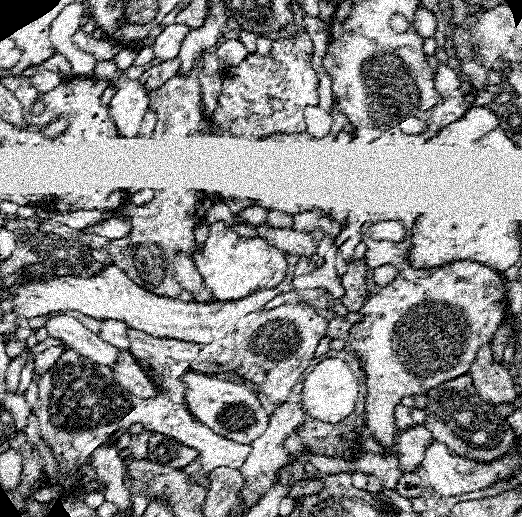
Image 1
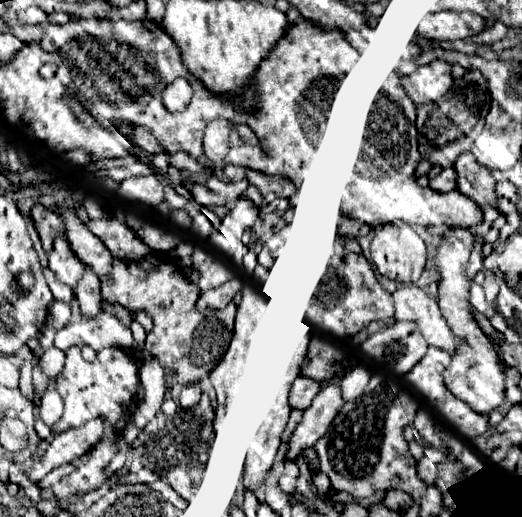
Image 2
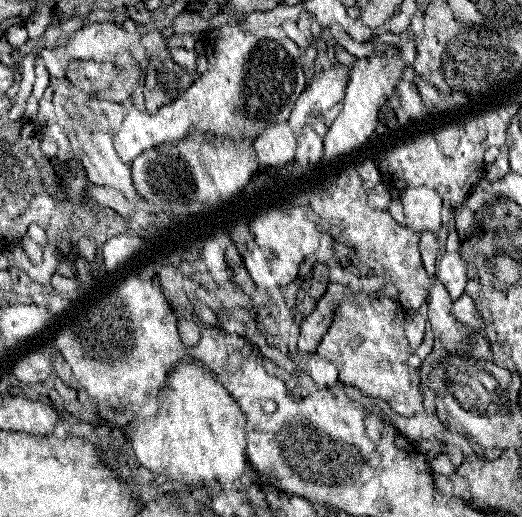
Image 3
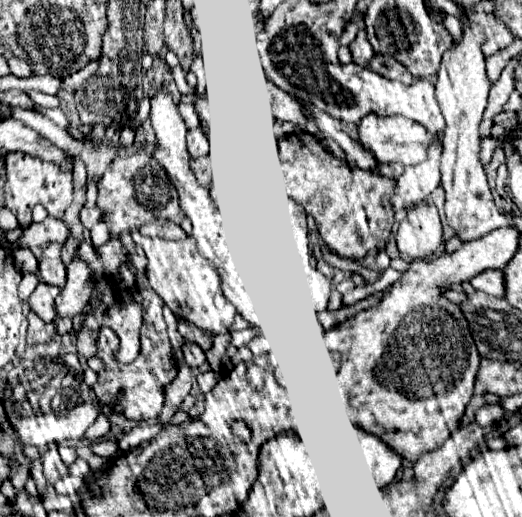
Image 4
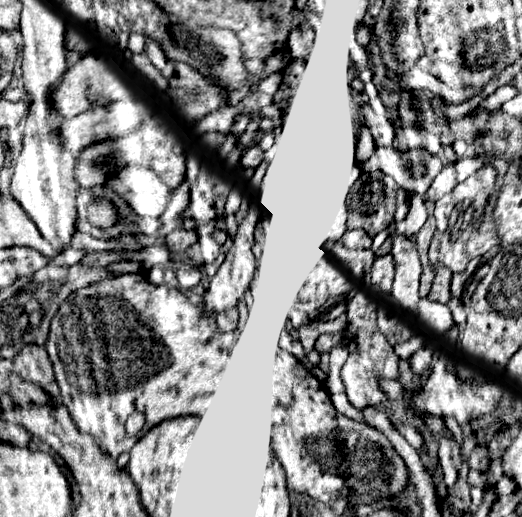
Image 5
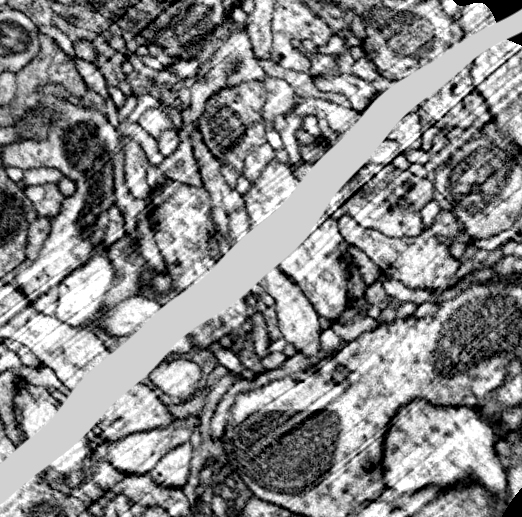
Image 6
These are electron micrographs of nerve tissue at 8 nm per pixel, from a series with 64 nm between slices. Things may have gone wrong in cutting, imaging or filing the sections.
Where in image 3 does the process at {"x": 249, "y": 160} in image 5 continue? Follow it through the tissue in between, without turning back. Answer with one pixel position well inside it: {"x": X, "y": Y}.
{"x": 310, "y": 147}

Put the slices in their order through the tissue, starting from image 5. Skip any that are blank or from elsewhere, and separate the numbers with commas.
5, 6, 4, 2, 1, 3

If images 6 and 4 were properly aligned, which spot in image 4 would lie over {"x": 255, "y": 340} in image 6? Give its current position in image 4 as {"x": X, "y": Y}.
{"x": 351, "y": 270}

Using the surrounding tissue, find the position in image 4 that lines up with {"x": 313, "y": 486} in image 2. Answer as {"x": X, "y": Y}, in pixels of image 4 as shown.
{"x": 195, "y": 43}

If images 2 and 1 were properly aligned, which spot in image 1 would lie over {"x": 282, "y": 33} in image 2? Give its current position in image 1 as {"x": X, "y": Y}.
{"x": 499, "y": 263}

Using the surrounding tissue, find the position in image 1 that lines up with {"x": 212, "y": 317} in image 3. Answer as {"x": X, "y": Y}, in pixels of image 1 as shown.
{"x": 360, "y": 263}

